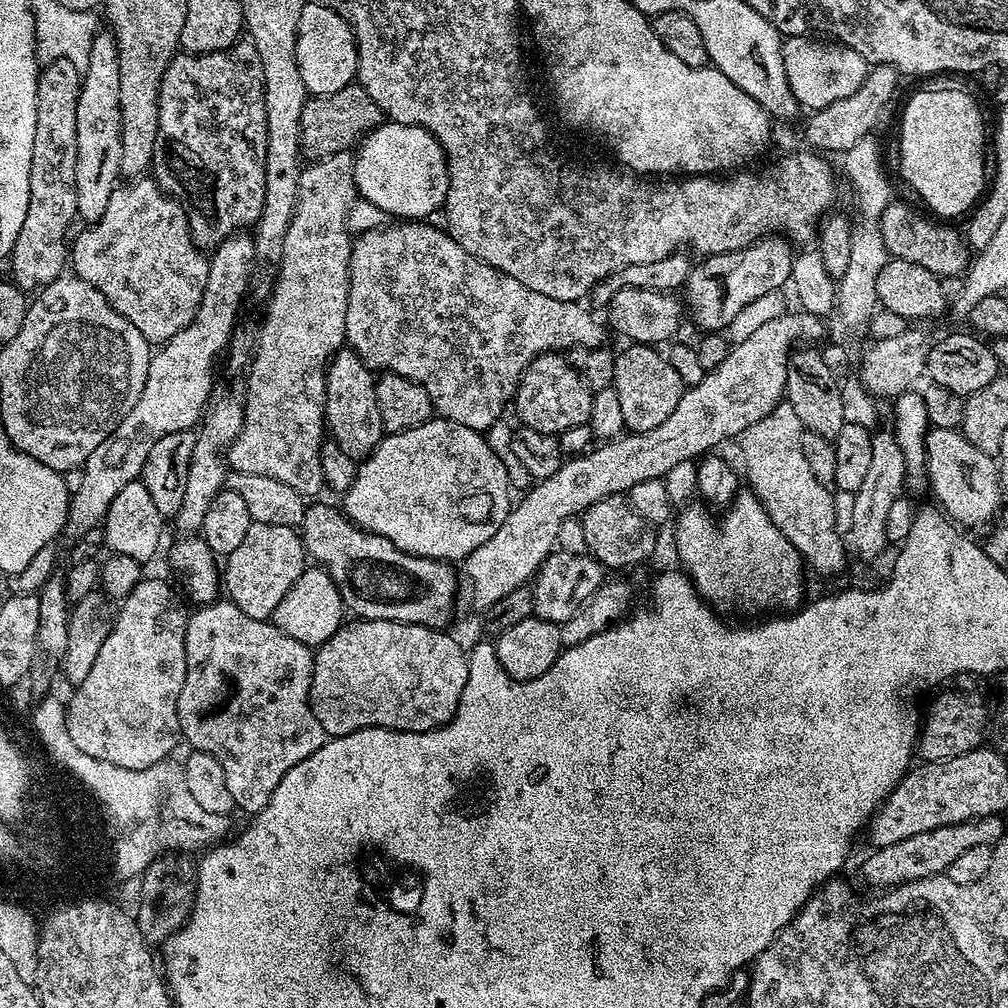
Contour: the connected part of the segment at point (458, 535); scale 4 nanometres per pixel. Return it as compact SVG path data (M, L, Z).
M433 418L427 420L422 426L414 426L414 430L385 435L379 446L370 455L359 461L354 482L348 487L348 491L343 493L342 500L344 500L342 511L352 523L357 524L363 532L373 532L394 542L394 546L398 546L398 550L431 560L463 562L471 552L478 550L478 546L490 542L490 538L494 538L494 534L498 531L498 526L502 526L502 522L506 522L508 513L514 507L514 492L508 483L506 466L502 466L498 454L494 454L494 450L481 433L470 430L470 426L462 426L453 420Z

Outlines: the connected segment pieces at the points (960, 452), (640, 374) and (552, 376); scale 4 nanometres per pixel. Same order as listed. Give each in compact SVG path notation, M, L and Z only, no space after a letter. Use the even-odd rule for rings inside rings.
M929 427L924 438L924 458L928 484L936 495L935 503L957 525L965 529L976 528L984 523L987 525L1001 511L1002 489L997 461L982 454L978 446L970 446L963 432L954 428Z
M629 343L627 347L624 353L616 356L611 388L618 394L625 429L629 433L639 434L654 430L654 426L662 426L662 422L674 414L686 385L682 378L678 378L663 351L646 344Z
M545 352L534 358L522 374L516 388L514 409L519 423L530 430L556 436L559 433L588 423L592 409L593 391L584 383L563 355Z

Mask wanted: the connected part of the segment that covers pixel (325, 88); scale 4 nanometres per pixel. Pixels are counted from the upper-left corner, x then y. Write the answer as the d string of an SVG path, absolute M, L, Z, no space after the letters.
M305 2L298 17L296 61L309 97L338 94L338 90L356 80L358 50L352 27L337 12L319 2Z

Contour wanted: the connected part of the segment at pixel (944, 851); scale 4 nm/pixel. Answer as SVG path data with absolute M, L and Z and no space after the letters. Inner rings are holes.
M987 816L954 826L938 826L938 830L914 834L914 838L894 842L894 846L869 851L869 856L860 864L860 876L879 890L891 890L897 884L905 884L907 880L921 880L947 873L950 862L954 862L954 858L959 858L965 850L970 850L970 846L994 845L1006 831L1002 821L1000 816Z

